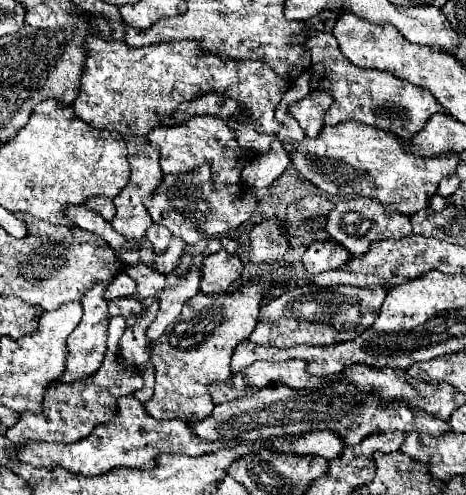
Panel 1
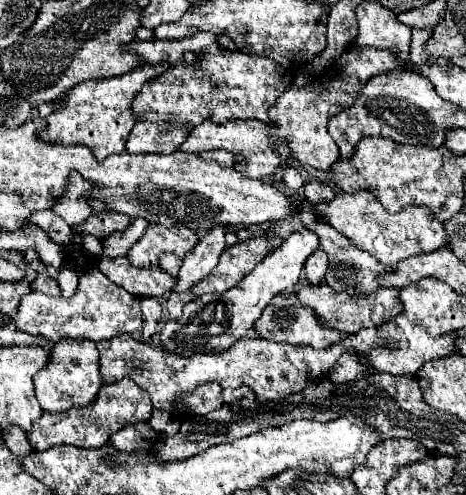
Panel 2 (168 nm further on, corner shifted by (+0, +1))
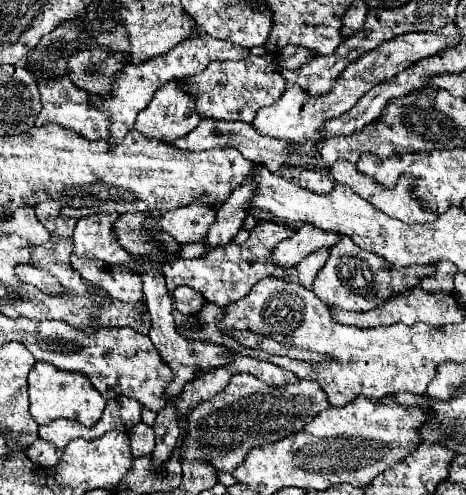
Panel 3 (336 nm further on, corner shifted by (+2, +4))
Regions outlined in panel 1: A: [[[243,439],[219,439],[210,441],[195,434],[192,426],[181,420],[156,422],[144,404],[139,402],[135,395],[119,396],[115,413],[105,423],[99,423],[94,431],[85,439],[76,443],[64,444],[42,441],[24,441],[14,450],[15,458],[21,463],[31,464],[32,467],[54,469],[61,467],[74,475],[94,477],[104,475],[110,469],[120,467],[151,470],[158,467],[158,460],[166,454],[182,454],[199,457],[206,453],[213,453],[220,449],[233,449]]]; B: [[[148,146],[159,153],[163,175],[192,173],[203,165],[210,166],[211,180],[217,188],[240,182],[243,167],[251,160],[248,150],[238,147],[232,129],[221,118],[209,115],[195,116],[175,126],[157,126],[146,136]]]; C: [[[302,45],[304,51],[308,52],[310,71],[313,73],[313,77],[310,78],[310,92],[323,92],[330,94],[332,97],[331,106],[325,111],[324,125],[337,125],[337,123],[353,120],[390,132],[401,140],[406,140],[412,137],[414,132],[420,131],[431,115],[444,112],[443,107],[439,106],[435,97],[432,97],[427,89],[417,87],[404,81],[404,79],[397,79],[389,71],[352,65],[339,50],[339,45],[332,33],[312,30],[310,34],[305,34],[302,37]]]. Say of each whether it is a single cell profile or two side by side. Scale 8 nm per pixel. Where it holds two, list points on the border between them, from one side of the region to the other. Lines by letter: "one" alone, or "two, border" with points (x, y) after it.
A: one
B: one
C: one

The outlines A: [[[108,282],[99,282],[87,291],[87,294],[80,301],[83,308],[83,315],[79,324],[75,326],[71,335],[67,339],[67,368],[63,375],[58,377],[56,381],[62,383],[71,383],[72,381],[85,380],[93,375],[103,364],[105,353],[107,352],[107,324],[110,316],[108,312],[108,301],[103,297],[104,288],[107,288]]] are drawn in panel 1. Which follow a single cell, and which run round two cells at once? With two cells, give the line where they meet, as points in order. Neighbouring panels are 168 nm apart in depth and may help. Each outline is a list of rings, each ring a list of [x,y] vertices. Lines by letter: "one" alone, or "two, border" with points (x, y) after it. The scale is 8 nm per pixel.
A: one

